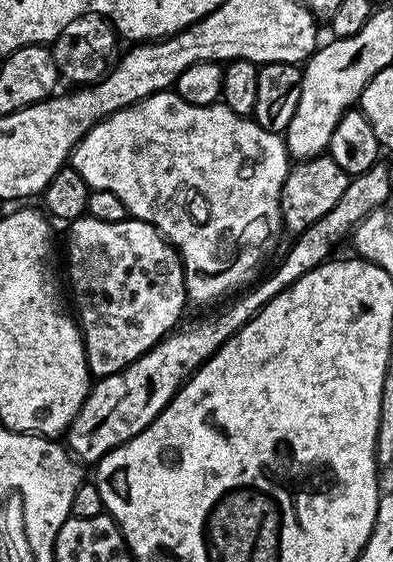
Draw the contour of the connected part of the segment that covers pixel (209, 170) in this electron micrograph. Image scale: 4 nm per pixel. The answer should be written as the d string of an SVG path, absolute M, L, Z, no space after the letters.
M174 91L154 93L152 97L138 101L136 105L118 109L110 117L97 122L75 144L75 150L71 152L69 158L69 165L70 168L77 170L81 179L85 179L88 190L113 191L113 195L117 195L117 199L121 199L121 203L125 203L128 214L134 220L149 223L179 250L179 255L183 258L183 278L187 296L192 302L215 301L218 297L225 296L226 293L234 294L236 291L250 286L264 272L263 264L266 263L267 256L274 251L275 240L278 239L279 233L281 234L283 216L279 210L279 204L281 203L281 187L285 183L289 168L287 142L280 134L261 127L251 117L242 117L229 111L229 107L222 103L194 105L185 103L185 99L181 99L179 94Z

